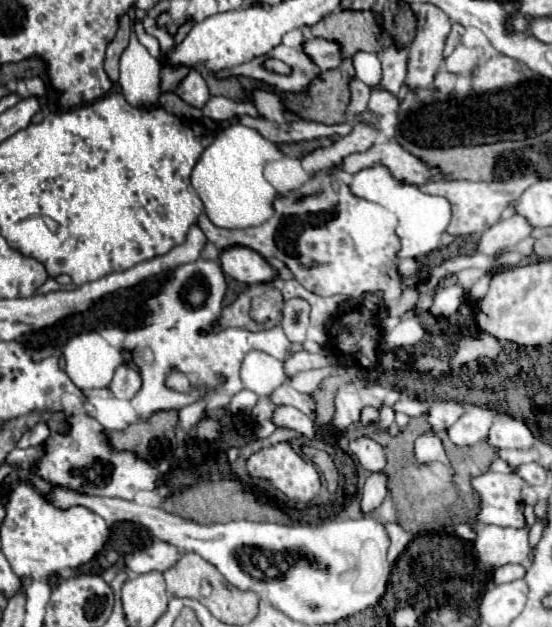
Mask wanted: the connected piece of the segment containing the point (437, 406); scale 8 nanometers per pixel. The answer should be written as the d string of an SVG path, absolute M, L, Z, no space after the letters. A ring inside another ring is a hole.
M451 400L451 402L433 402L427 416L429 416L433 430L439 432L439 430L447 430L449 426L453 426L461 414L463 414L463 404Z

